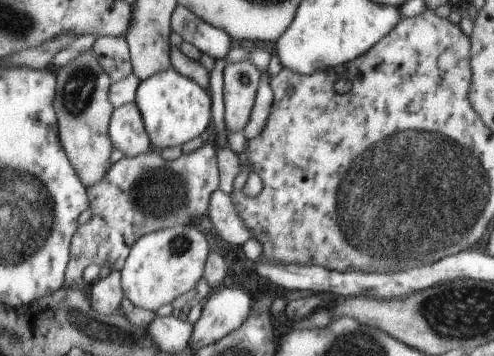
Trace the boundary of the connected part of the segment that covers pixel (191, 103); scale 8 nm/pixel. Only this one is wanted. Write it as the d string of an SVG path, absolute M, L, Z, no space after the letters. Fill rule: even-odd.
M174 68L140 82L134 102L144 116L145 130L149 134L153 149L182 147L188 141L204 134L213 120L211 94Z

